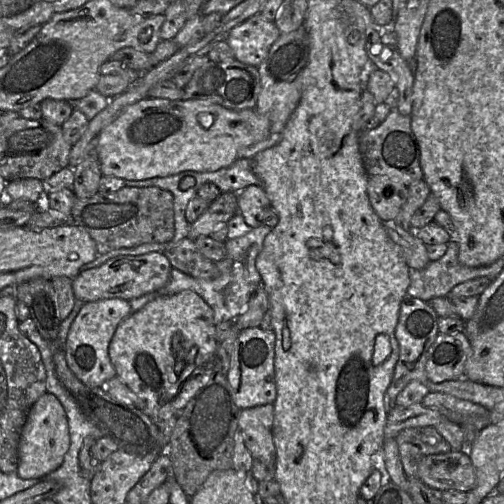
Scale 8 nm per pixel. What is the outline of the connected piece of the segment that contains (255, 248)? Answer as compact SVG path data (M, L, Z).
M260 226L252 228L250 232L243 236L227 239L225 241L225 257L221 261L215 262L219 270L215 279L194 278L172 267L170 279L164 287L129 301L132 312L140 310L145 304L158 297L171 296L184 290L191 290L201 296L212 308L215 325L223 321L234 322L245 310L251 296L261 284L261 276L256 269L256 259L262 250L265 238L271 231L272 228L270 227Z

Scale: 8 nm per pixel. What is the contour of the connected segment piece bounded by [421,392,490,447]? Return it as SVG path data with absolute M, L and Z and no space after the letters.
M429 392L421 404L431 409L437 409L448 421L460 425L465 433L465 447L469 447L479 431L490 423L488 409L449 394Z

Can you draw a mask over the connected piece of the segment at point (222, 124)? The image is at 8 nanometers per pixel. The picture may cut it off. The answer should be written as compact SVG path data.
M146 98L124 108L99 136L95 153L102 174L124 180L167 177L184 171L210 172L232 165L241 148L252 146L270 134L269 119L254 108L234 111L206 100Z

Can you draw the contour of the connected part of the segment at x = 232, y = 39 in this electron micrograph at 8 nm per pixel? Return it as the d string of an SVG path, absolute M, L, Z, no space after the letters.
M257 14L235 26L230 31L226 42L235 60L258 67L280 35L273 21L267 21Z

